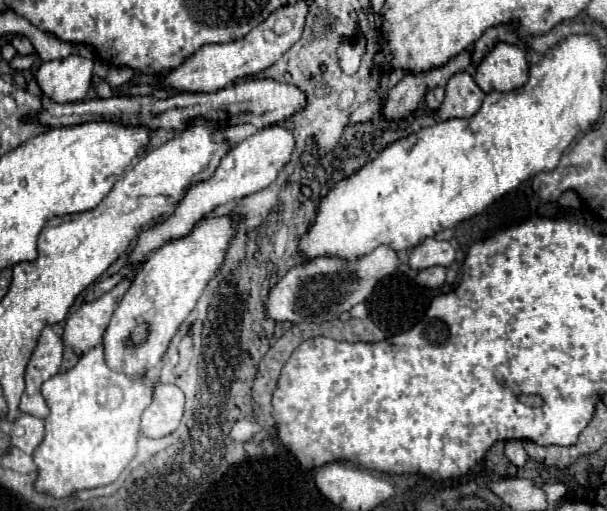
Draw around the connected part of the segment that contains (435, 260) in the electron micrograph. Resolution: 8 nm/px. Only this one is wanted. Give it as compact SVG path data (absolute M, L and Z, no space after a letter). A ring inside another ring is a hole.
M426 238L422 244L418 244L410 254L410 268L412 270L424 270L432 266L450 266L456 258L456 252L450 242Z

